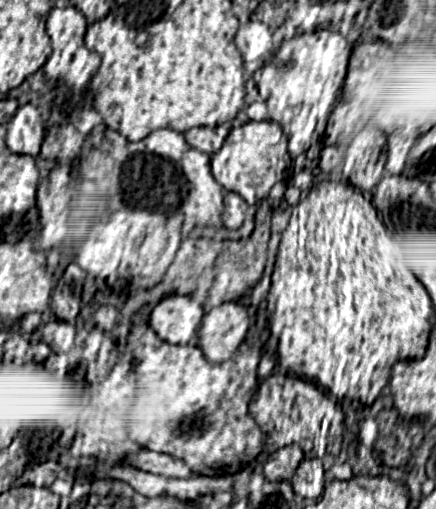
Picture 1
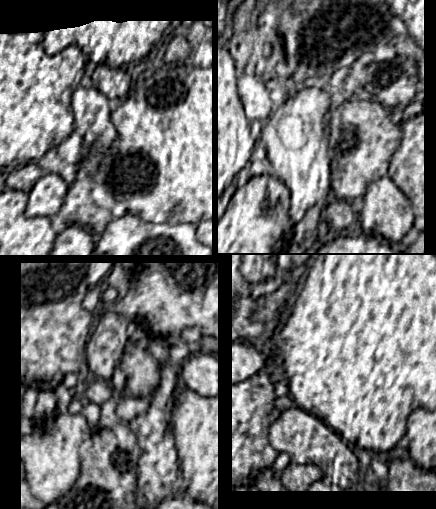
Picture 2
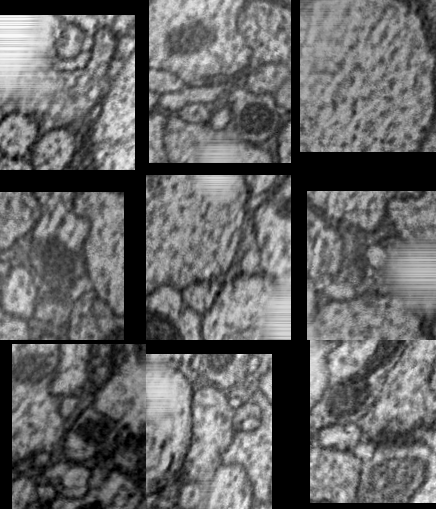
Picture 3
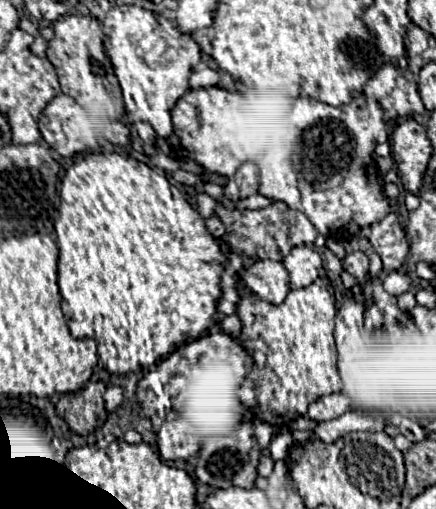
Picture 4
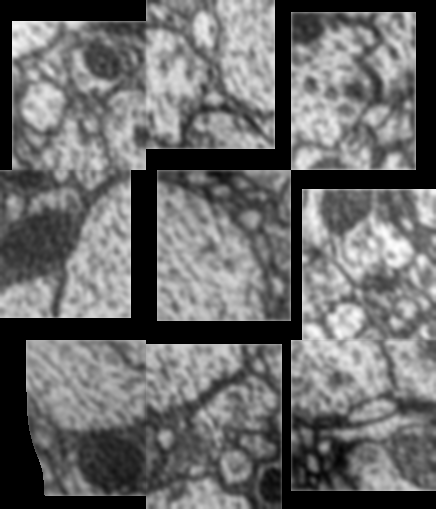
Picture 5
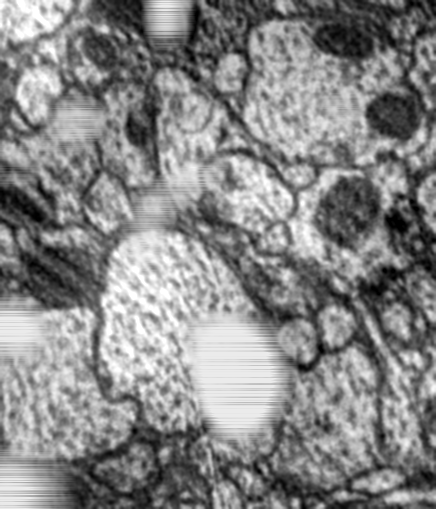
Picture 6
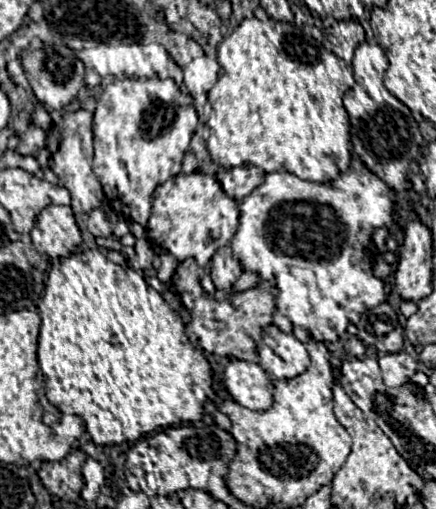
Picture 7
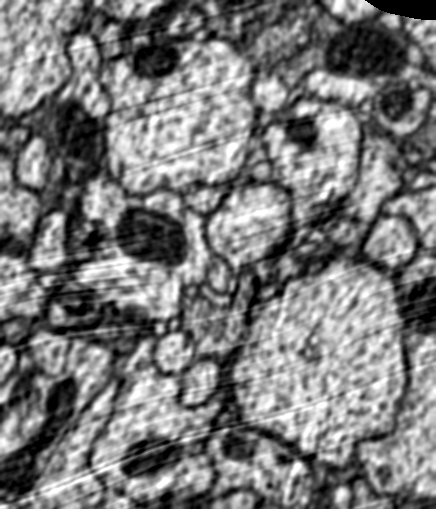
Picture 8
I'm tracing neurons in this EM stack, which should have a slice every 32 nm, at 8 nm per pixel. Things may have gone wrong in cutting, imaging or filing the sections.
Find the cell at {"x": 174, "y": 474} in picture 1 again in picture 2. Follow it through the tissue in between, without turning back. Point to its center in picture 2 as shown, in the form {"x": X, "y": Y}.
{"x": 179, "y": 508}

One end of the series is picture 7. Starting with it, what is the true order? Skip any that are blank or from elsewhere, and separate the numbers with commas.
7, 8, 3, 1, 5, 4, 6, 2

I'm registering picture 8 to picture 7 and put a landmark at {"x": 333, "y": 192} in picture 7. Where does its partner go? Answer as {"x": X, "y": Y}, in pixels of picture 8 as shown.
{"x": 126, "y": 201}

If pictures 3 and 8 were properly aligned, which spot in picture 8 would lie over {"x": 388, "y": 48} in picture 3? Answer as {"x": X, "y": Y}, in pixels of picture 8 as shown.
{"x": 357, "y": 314}

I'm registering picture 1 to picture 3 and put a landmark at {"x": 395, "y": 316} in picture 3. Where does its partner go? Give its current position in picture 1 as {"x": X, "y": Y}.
{"x": 383, "y": 499}

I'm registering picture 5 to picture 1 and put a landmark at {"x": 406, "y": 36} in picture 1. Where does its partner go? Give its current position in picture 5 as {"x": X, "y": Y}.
{"x": 92, "y": 90}

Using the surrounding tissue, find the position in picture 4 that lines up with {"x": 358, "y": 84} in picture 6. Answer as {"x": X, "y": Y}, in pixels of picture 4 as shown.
{"x": 323, "y": 14}

